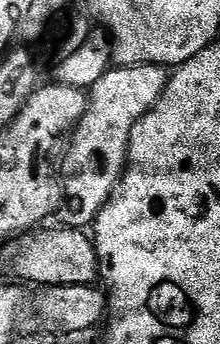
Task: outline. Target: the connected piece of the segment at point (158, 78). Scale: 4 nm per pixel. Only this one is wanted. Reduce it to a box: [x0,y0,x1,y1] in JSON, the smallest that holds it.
[60,65,168,230]

